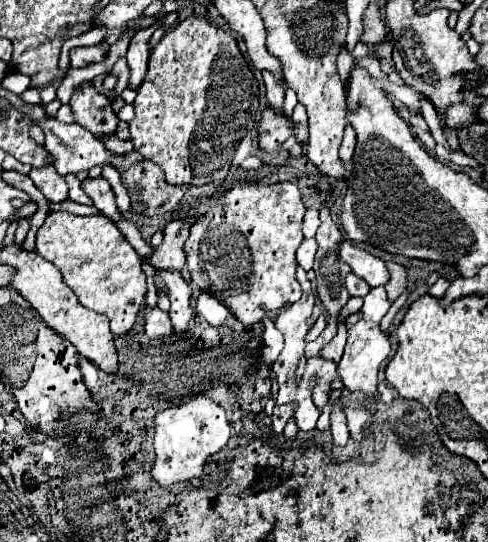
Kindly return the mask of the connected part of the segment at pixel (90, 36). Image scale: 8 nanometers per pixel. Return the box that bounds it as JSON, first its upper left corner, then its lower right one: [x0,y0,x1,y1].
[64,27,104,47]

